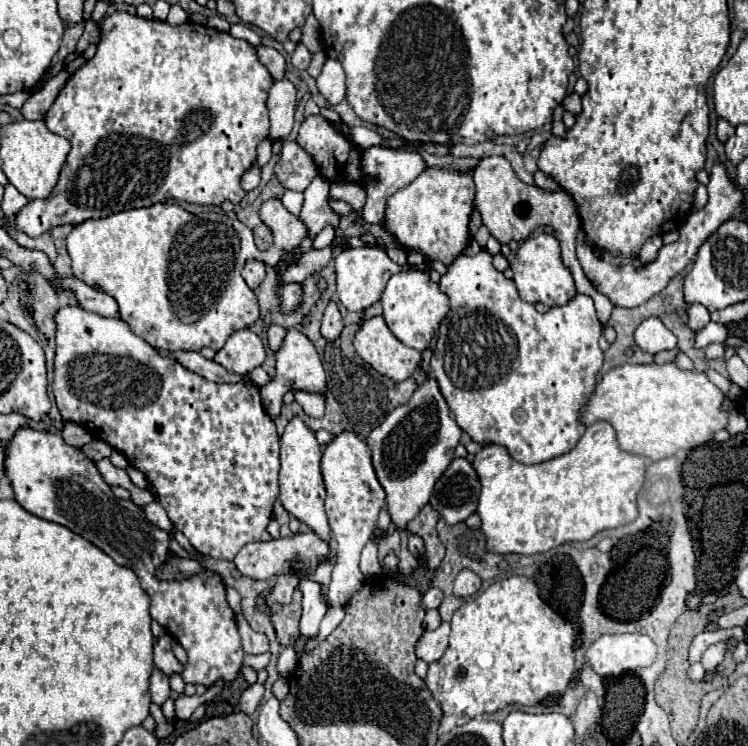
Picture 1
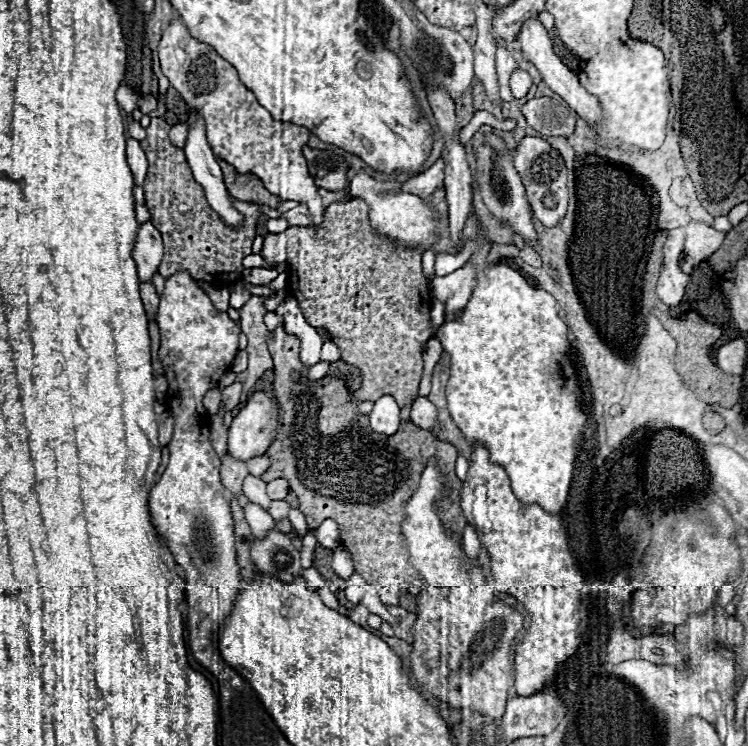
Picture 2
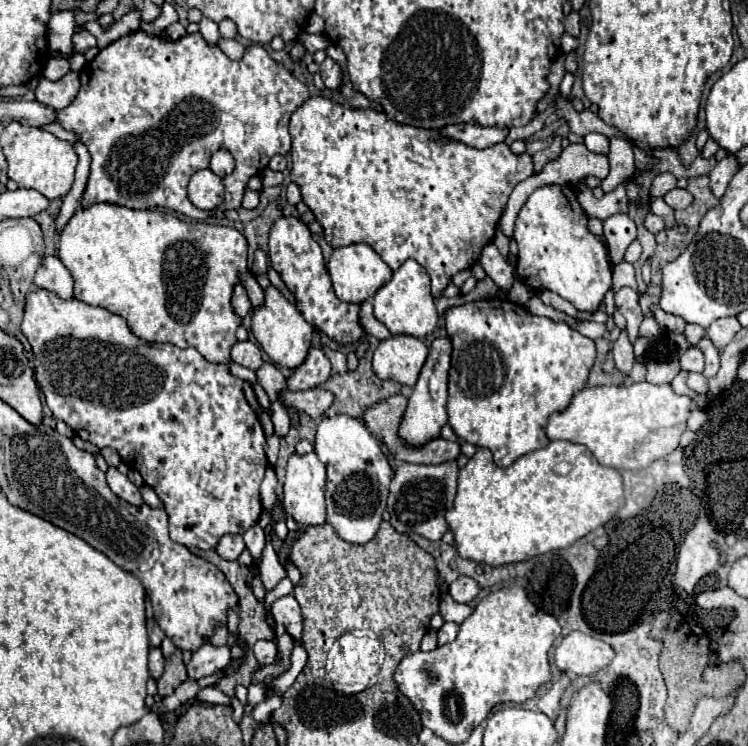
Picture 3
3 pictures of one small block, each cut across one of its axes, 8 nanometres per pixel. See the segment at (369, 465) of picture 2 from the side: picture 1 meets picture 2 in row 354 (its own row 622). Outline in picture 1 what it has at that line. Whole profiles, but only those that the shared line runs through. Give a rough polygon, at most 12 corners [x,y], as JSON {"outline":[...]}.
{"outline":[[300,592],[286,606],[270,606],[278,642],[292,646],[300,636]]}

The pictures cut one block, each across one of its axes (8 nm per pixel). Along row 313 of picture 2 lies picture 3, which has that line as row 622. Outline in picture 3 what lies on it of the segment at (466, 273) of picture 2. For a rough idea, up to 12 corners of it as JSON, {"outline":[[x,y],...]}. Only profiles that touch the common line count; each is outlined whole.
{"outline":[[446,622],[438,630],[438,644],[456,640],[460,624]]}

